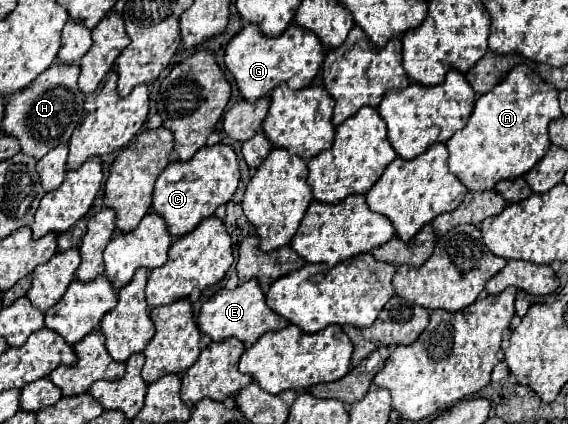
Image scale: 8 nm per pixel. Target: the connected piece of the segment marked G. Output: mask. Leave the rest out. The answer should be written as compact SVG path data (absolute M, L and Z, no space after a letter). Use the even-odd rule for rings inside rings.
M244 25L240 33L234 35L234 39L226 45L224 51L224 63L230 75L234 77L238 91L242 99L254 103L260 97L266 97L274 87L292 81L294 77L302 81L306 87L314 75L318 73L318 67L324 59L324 47L320 39L298 25L290 25L280 37L264 37L256 25Z

